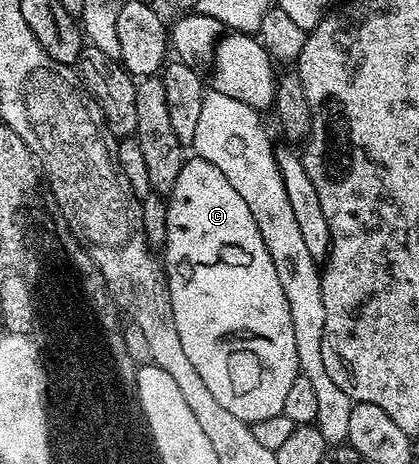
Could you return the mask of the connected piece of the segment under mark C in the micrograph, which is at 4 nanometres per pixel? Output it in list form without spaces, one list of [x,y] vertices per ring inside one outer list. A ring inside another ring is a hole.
[[[199,158],[185,159],[182,174],[178,174],[178,182],[174,182],[174,190],[167,196],[168,213],[166,214],[166,238],[162,245],[162,263],[168,278],[168,293],[174,310],[174,326],[178,326],[178,338],[182,338],[182,346],[194,370],[198,370],[202,382],[206,382],[206,390],[214,394],[214,398],[224,409],[230,410],[234,418],[245,420],[249,426],[266,418],[283,413],[286,394],[294,378],[300,375],[298,362],[298,346],[294,346],[294,322],[290,318],[290,306],[286,302],[286,294],[282,294],[282,282],[278,282],[278,270],[274,270],[274,258],[270,258],[270,250],[266,250],[266,242],[262,242],[262,234],[258,234],[258,222],[254,222],[254,214],[250,214],[250,206],[246,206],[242,194],[230,186],[226,174],[218,170],[210,162]]]

